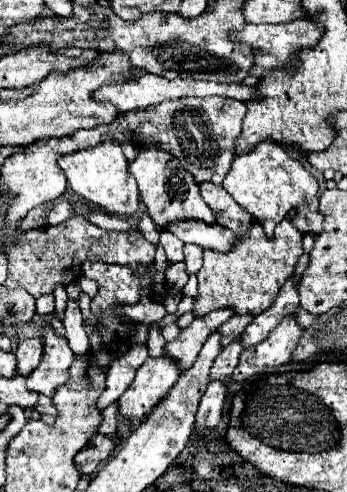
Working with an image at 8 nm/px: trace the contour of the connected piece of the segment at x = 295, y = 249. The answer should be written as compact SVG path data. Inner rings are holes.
M291 217L277 225L277 237L267 239L263 227L253 223L245 237L229 253L203 253L203 267L197 273L199 295L195 297L193 315L207 315L213 309L233 309L235 315L257 315L271 307L281 285L293 275L297 259L303 255L303 235L293 227Z

